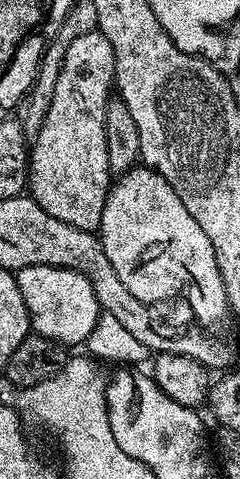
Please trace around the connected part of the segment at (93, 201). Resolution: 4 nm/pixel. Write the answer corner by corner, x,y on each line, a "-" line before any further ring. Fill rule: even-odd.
99,30
82,34
82,38
74,38
74,42
70,42
70,50
66,50
64,55
50,110
42,122
39,134
30,144
26,188
32,199
38,206
42,206
42,210
46,210
46,214
87,232
96,232
99,229
110,187
106,144
102,144
100,140
100,124
104,121
104,107
108,105
114,88
115,74
114,46
110,46
108,39
-
88,94
92,96
92,110
96,112
96,118
92,122
90,152
88,140
84,138
82,142
82,138
76,138
78,126
74,124
78,124
80,116
74,116
78,112
72,112
78,110
78,106
86,106
86,102
76,100
88,100
-
80,146
84,146
84,152
78,152

